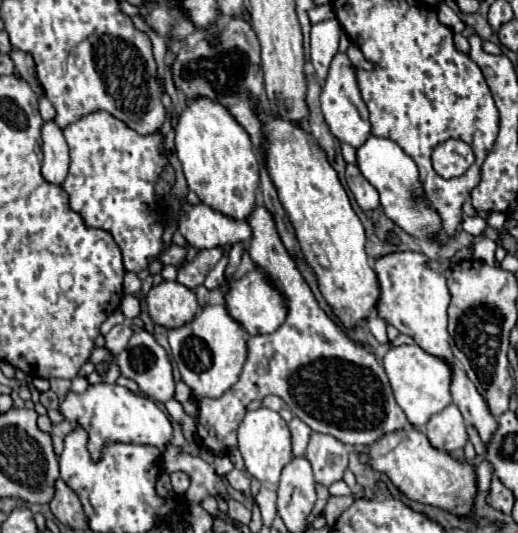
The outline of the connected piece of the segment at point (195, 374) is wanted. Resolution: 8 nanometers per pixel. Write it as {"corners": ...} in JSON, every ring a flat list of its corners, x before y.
{"corners":[[206,305,192,321,182,327,166,329,166,333,178,371,196,399,220,397,238,381,248,355,248,333,242,323,228,313,226,305]]}

